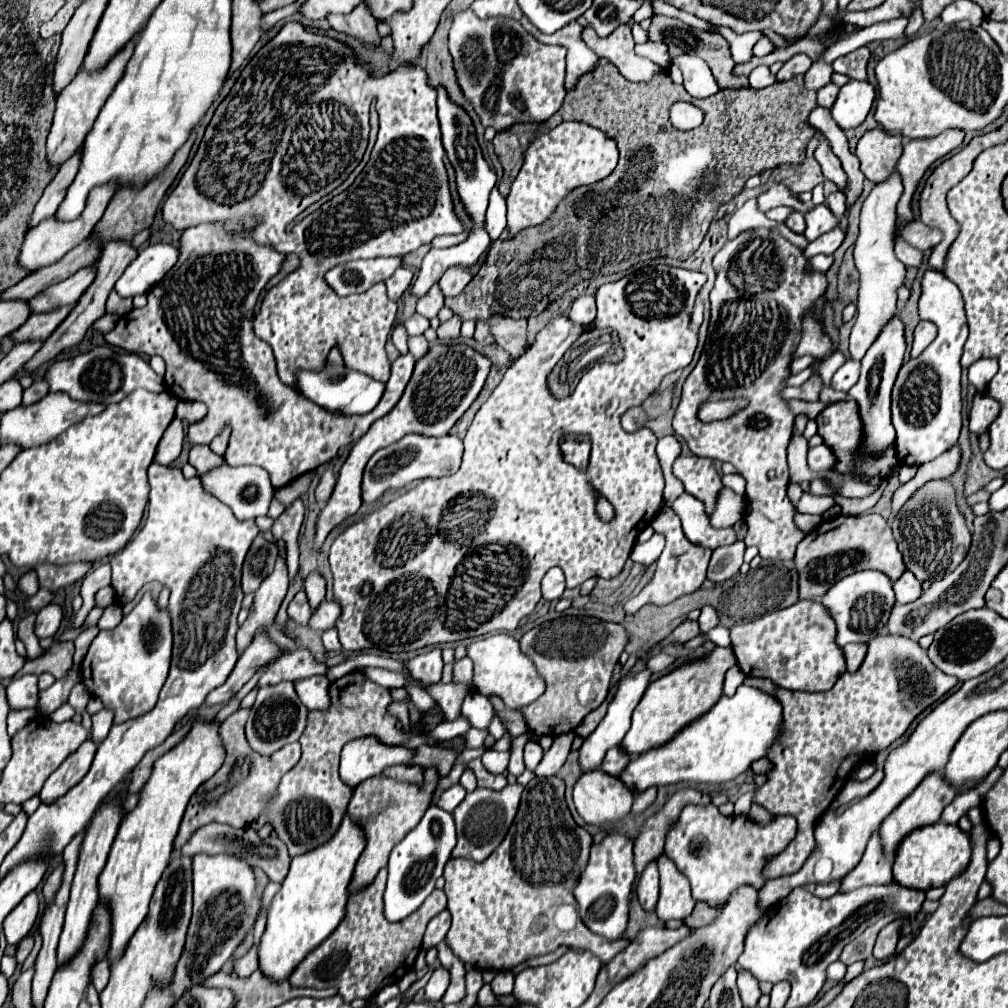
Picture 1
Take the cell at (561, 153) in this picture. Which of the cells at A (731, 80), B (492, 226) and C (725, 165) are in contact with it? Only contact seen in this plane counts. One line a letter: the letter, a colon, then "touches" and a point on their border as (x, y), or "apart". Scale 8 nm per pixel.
A: apart
B: touches (506, 213)
C: touches (572, 189)

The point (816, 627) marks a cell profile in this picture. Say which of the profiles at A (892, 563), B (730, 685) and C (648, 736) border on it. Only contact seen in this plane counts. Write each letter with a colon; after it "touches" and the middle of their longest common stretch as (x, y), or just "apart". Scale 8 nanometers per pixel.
A: touches (808, 599)
B: touches (741, 670)
C: touches (734, 654)

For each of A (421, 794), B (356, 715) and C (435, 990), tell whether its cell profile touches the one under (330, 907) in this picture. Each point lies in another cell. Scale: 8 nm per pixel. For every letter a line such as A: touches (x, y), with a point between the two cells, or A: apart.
A: touches (363, 848)
B: touches (325, 842)
C: apart

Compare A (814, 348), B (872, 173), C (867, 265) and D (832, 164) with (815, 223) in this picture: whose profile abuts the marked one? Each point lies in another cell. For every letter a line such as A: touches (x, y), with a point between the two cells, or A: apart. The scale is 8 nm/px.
A: apart
B: apart
C: apart
D: apart

